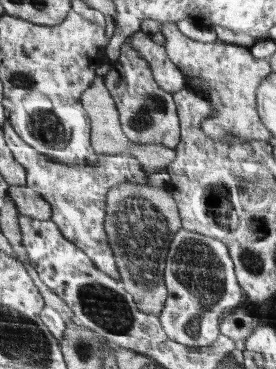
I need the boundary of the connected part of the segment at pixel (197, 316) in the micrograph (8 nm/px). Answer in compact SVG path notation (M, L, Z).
M180 229L172 241L170 252L167 258L167 267L165 268L165 282L168 287L168 300L166 307L160 316L163 322L163 328L167 330L171 340L184 344L189 348L206 348L218 344L221 335L221 324L223 317L234 312L248 297L242 290L237 274L235 273L235 264L230 256L230 247L221 240L207 237L188 229Z

